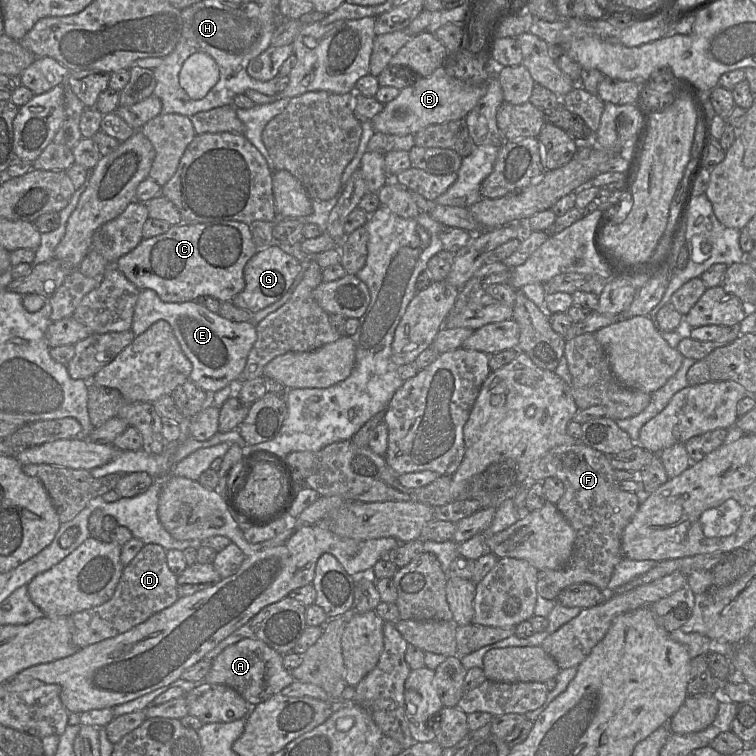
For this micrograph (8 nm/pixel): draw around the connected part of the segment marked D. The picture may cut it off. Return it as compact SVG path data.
M133 537L121 546L120 561L124 568L111 599L99 606L70 616L72 642L79 649L130 630L146 621L153 614L173 605L179 598L177 593L177 576L169 569L166 550L162 546L158 544L144 544L140 539Z

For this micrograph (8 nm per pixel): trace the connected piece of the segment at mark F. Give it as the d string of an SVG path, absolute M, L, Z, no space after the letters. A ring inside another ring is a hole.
M580 442L574 445L561 445L551 449L531 469L530 481L543 482L548 477L559 479L565 493L556 507L575 531L575 542L569 562L560 569L538 571L537 594L548 600L557 601L559 593L572 584L589 583L605 591L615 567L625 558L621 539L625 527L636 514L641 499L633 492L619 488L615 469L602 452Z

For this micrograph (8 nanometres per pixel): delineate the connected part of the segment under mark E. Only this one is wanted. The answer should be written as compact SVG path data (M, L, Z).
M152 289L140 290L132 332L138 336L160 320L170 324L183 352L191 361L193 369L190 379L210 394L238 379L257 339L256 325L252 322L233 322L219 313L211 312L197 301L169 303L162 301Z

